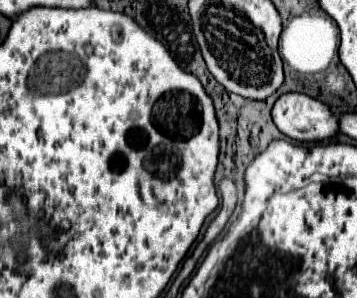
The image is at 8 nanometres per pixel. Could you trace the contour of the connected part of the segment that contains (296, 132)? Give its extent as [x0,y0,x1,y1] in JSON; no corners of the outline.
[272,92,338,142]

